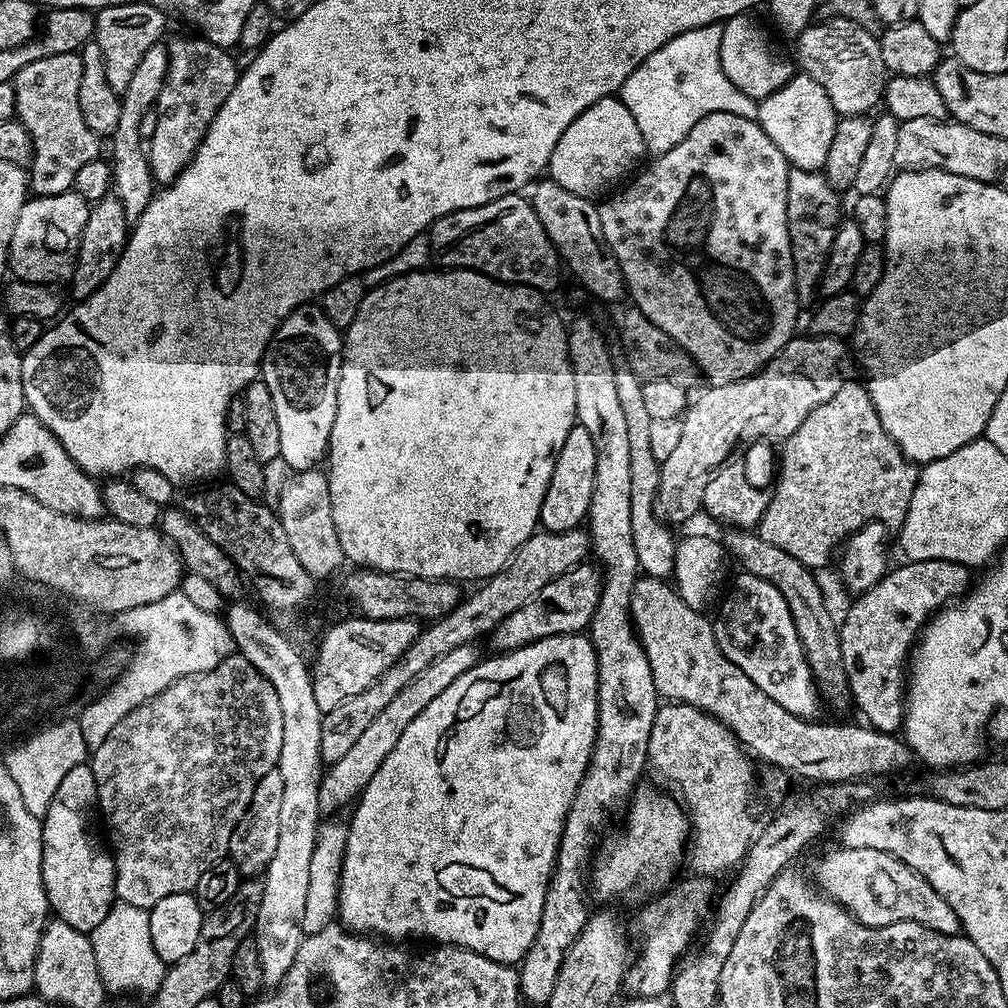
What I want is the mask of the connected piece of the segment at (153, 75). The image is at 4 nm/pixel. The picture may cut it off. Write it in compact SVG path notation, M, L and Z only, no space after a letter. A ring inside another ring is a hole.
M163 43L150 46L146 54L138 61L134 74L130 77L130 86L120 98L122 115L118 118L118 126L114 126L110 137L112 143L112 192L118 198L120 209L124 211L124 219L134 222L146 210L146 206L152 201L154 195L154 181L152 178L152 167L148 164L147 151L142 147L145 139L139 133L142 118L147 112L156 107L158 94L162 94L162 86L166 82L166 70L170 66L167 47Z

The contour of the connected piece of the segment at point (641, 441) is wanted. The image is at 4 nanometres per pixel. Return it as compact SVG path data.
M626 366L617 367L618 399L626 417L626 426L630 441L630 527L634 534L634 554L638 554L641 573L645 576L656 576L660 580L668 580L675 570L675 552L677 537L672 537L673 529L656 515L656 495L658 494L658 478L660 477L661 461L654 458L650 451L650 414L642 399L642 381Z

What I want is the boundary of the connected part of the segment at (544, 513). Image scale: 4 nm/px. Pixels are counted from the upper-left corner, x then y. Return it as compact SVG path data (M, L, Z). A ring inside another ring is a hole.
M573 424L558 458L554 462L554 474L550 474L550 486L542 498L539 527L545 532L565 532L585 523L590 506L590 494L594 494L594 441L580 424Z

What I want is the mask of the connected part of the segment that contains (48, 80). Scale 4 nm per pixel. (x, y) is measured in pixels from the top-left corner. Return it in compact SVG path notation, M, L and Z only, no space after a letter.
M79 52L70 54L50 54L50 58L38 58L38 62L30 62L30 66L22 66L11 81L16 99L15 119L20 121L32 139L32 162L27 173L28 187L32 196L53 196L72 191L74 174L78 174L86 162L97 159L101 155L101 137L96 135L90 126L86 126L86 118L82 118L82 106L78 106L78 85L82 82L82 58Z

